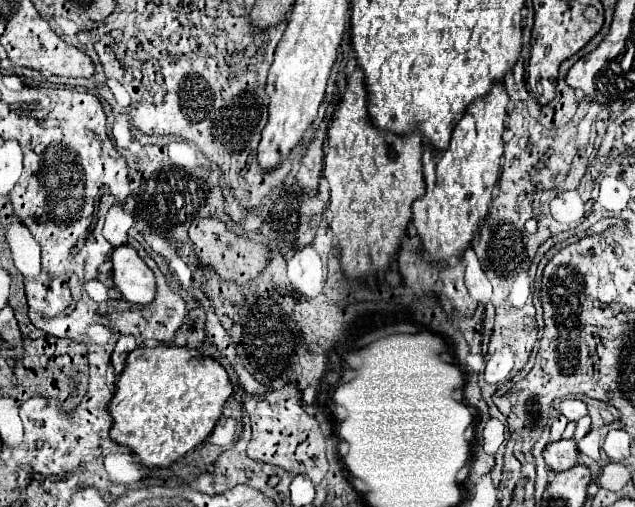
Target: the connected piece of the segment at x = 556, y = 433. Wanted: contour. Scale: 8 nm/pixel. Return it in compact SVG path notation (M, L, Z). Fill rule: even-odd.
M560 415L556 417L551 424L550 429L550 442L556 442L562 438L562 434L564 432L564 429L568 423L568 420L563 416Z

